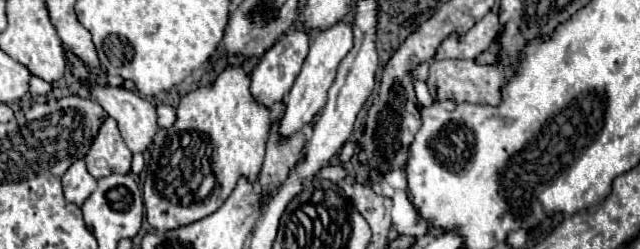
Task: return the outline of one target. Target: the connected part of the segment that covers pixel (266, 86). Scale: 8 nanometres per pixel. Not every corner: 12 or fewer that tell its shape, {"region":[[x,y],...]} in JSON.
{"region":[[284,35],[254,67],[250,95],[272,107],[294,85],[310,49]]}

